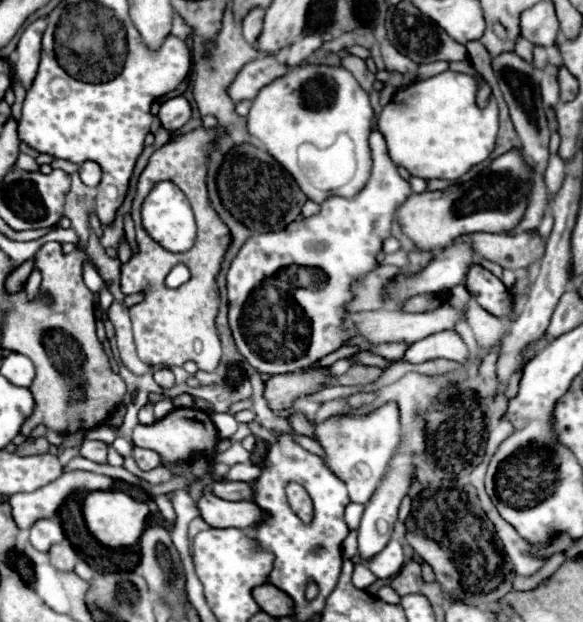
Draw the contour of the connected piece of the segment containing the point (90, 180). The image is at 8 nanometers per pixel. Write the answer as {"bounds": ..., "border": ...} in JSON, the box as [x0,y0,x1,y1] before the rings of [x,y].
{"bounds":[80,162,102,186],"border":[[[84,162],[82,168],[80,168],[80,178],[84,180],[86,186],[98,186],[100,178],[102,178],[102,170],[96,162]]]}

